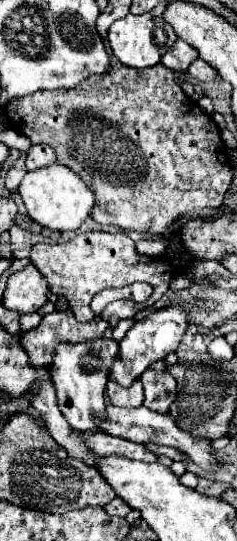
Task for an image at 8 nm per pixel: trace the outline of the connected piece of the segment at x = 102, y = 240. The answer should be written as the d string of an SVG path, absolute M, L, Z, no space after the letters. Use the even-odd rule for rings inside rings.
M87 232L87 234L79 234L63 244L35 244L31 248L29 258L35 264L35 268L43 274L43 278L47 280L51 292L57 296L65 296L69 300L69 306L79 322L91 322L95 318L95 312L89 308L89 302L97 292L101 292L105 288L129 286L137 280L151 284L153 296L143 304L117 300L117 302L111 302L105 306L101 318L107 320L111 324L111 328L115 328L115 324L119 320L133 318L141 308L151 306L155 300L159 300L169 290L169 282L175 276L175 268L169 260L165 264L165 258L149 258L149 256L139 254L135 250L133 240L127 234ZM165 272L167 272L167 278L165 278Z

